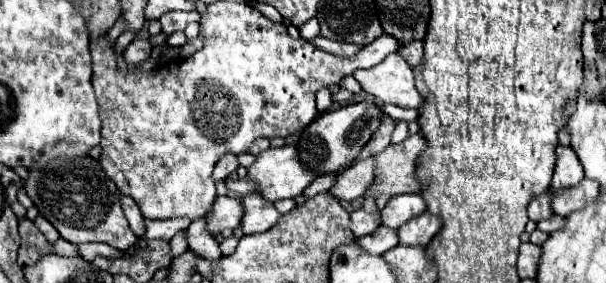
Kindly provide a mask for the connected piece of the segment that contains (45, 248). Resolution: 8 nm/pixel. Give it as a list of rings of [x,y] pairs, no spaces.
[[[28,219],[20,221],[20,237],[22,237],[22,245],[20,245],[20,251],[18,251],[18,265],[20,267],[28,267],[28,265],[36,263],[38,251],[40,251],[40,255],[52,251],[46,237]]]

